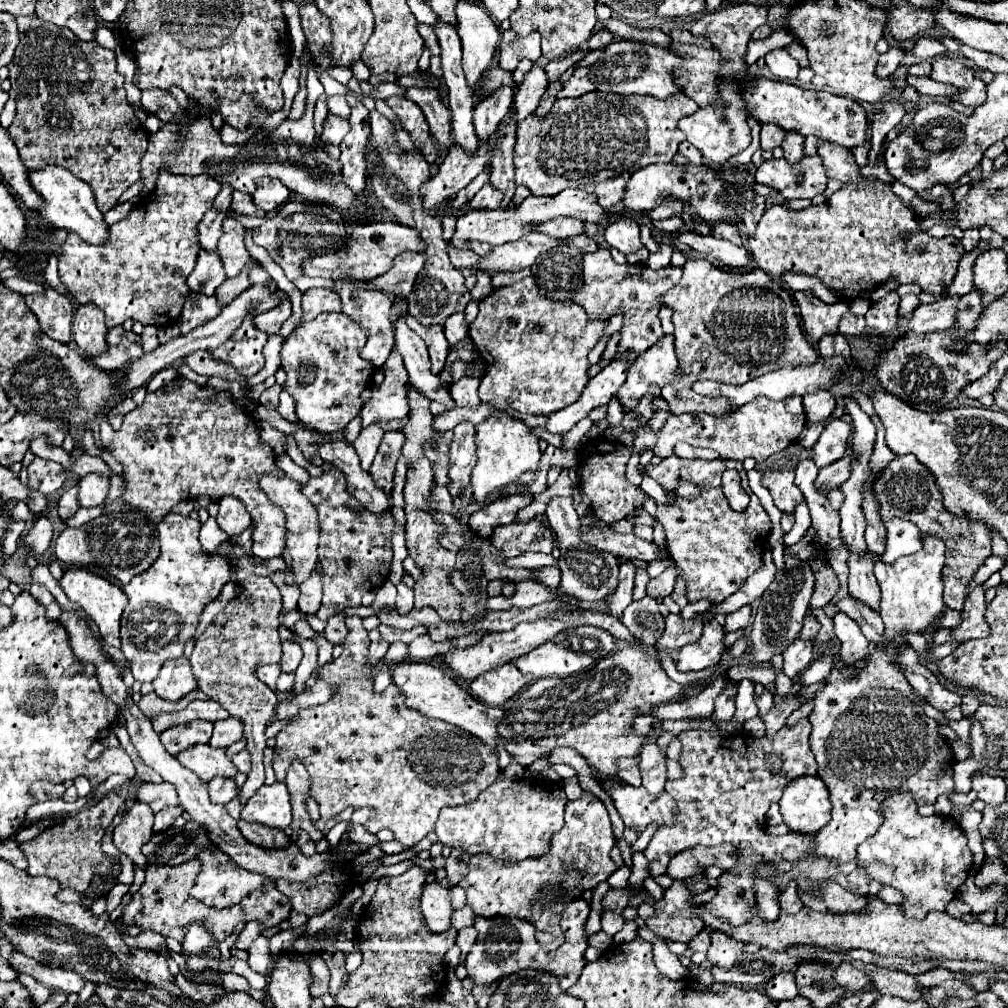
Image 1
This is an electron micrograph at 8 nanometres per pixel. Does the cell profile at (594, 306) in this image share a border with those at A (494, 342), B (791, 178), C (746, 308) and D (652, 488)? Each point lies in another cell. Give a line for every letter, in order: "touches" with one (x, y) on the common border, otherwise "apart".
A: touches (586, 313)
B: apart
C: touches (670, 288)
D: apart

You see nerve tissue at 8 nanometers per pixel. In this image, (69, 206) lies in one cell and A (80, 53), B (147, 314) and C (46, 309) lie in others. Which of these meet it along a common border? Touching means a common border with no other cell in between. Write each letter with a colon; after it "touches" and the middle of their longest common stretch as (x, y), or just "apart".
A: touches (76, 177)
B: touches (90, 242)
C: apart

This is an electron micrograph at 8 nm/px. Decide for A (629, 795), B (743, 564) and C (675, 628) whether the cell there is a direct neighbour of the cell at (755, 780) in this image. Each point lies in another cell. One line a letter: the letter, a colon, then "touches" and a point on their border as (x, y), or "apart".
A: touches (677, 810)
B: apart
C: apart

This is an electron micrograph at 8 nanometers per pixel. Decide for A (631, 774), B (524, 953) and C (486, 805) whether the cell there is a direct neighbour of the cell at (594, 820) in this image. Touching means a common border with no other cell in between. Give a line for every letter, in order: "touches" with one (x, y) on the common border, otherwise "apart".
A: apart
B: touches (518, 917)
C: touches (529, 857)

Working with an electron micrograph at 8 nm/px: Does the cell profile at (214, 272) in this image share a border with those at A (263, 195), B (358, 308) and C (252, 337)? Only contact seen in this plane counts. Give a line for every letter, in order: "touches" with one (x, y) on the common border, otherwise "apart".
A: apart
B: apart
C: apart

